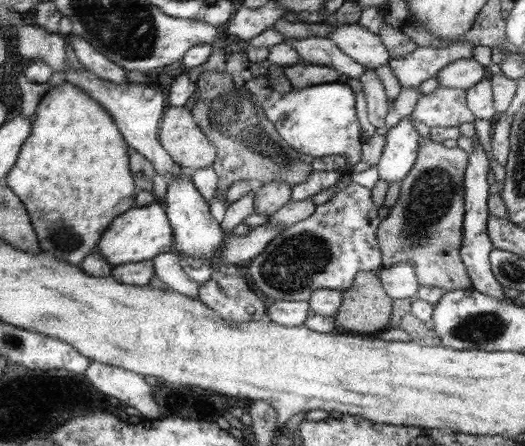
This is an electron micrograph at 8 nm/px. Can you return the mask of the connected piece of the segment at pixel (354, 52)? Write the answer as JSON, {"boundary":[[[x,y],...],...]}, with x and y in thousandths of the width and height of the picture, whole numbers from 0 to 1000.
{"boundary":[[[636,52],[634,70],[629,70],[625,85],[632,87],[659,123],[699,152],[716,155],[743,137],[743,121],[726,83],[686,54]]]}

